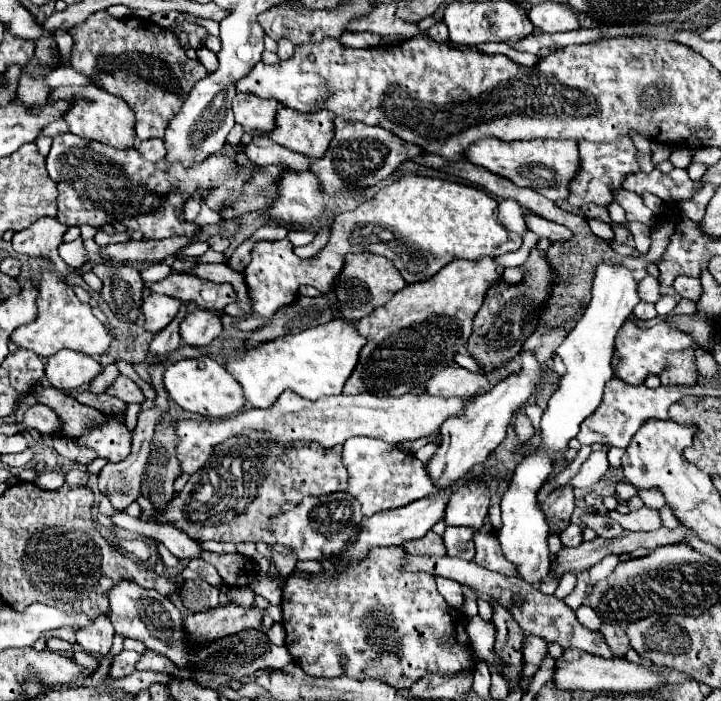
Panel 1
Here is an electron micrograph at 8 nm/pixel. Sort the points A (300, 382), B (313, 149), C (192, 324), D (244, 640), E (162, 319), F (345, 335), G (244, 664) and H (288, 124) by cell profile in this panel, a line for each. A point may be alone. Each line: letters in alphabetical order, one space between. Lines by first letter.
A F
B H
C
D G
E

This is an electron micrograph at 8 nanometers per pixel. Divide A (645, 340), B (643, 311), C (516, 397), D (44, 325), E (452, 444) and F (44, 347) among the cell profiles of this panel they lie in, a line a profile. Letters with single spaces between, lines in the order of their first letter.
A
B
C E
D F

